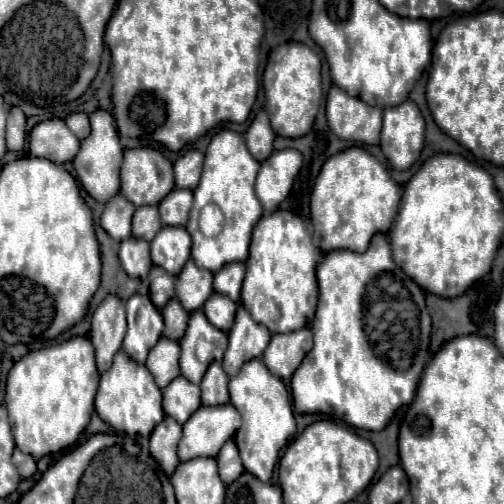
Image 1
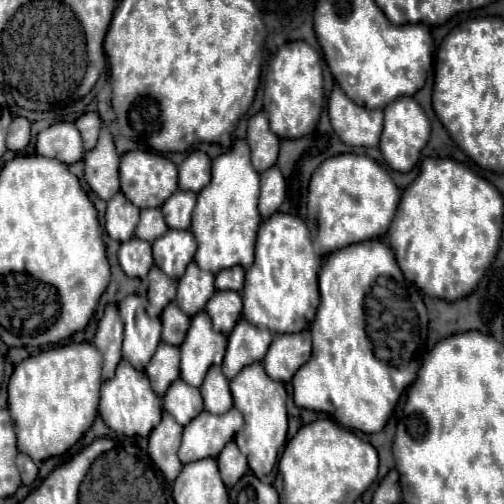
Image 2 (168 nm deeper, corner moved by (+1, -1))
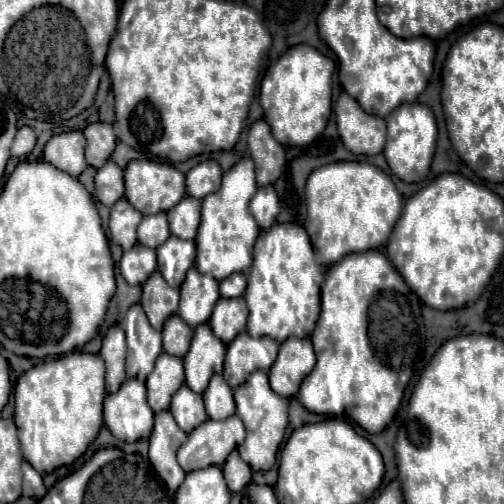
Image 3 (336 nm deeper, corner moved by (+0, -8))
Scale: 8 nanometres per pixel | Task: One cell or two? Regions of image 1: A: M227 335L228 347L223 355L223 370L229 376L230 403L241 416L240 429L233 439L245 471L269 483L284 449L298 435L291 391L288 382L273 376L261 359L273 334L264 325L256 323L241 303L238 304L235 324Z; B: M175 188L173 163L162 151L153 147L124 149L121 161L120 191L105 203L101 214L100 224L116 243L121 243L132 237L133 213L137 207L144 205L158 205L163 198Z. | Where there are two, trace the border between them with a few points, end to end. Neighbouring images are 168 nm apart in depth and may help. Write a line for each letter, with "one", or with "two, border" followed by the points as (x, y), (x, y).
A: two, border (260, 358), (249, 359), (233, 376), (229, 377)
B: two, border (118, 193), (121, 193), (136, 207)

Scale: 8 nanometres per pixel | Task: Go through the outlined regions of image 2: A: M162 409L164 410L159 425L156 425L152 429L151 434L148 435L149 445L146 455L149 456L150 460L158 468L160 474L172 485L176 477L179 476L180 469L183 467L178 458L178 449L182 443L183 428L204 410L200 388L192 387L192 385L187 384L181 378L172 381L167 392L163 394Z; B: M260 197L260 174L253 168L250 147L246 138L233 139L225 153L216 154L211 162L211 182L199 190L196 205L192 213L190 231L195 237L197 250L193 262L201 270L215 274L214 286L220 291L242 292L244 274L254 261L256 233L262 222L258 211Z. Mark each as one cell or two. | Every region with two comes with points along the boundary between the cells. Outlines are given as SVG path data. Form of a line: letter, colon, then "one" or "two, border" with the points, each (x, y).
A: two, border (163, 410), (166, 410), (183, 426)
B: two, border (245, 270), (240, 265), (235, 265), (223, 268), (215, 274)

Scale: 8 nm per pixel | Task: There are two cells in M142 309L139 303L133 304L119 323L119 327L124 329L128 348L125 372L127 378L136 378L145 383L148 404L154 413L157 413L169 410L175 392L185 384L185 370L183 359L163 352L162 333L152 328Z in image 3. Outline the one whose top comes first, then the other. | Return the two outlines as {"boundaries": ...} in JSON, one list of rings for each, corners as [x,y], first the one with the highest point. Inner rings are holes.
{"boundaries":[[[[133,304],[125,312],[119,327],[124,329],[127,343],[125,372],[127,378],[145,383],[152,372],[158,355],[163,352],[162,333],[152,328],[142,306]]],[[[161,352],[145,380],[147,400],[154,413],[169,410],[175,392],[185,384],[183,359]]]]}

